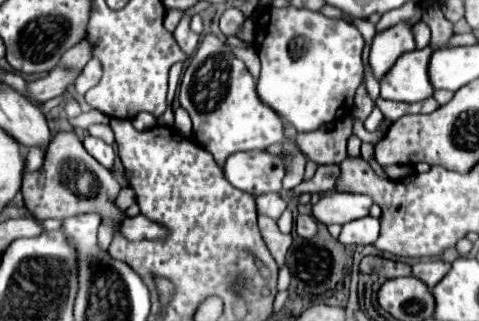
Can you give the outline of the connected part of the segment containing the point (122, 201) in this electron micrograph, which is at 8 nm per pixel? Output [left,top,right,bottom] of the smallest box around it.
[115,187,135,211]

